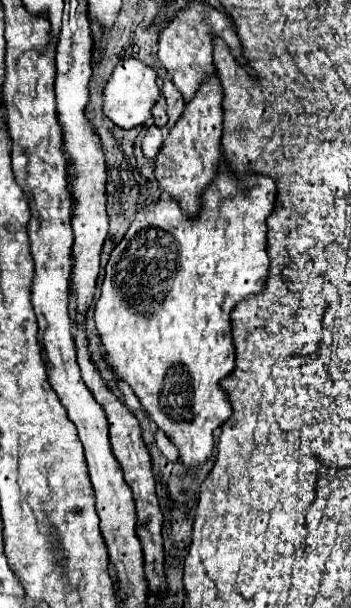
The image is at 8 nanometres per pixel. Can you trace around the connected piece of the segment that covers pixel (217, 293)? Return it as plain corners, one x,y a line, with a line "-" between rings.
221,165
207,191
203,191
195,217
187,217
171,195
161,195
159,201
137,213
105,267
101,297
95,303
95,323
105,347
105,359
117,379
131,385
155,425
177,445
179,459
187,467
197,467
209,459
215,445
213,429
233,413
229,395
221,391
221,379
235,367
229,313
239,299
259,293
265,285
269,269
265,219
273,211
273,203
273,179
265,175
237,179

